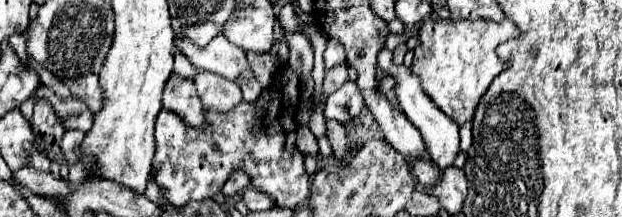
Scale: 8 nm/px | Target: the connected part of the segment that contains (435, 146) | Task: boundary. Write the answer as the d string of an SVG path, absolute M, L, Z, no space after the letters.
M382 48L380 50L380 68L394 76L396 78L396 86L394 86L394 92L396 92L396 98L398 98L398 104L400 104L400 110L408 116L408 120L422 132L424 140L426 140L426 150L432 158L432 162L444 170L448 166L452 166L458 150L460 150L460 136L458 136L458 124L454 120L450 120L442 110L436 108L436 104L430 100L430 96L424 94L424 90L420 88L420 80L416 80L418 76L412 74L412 70L404 64L394 64L392 60L392 50L388 48Z

